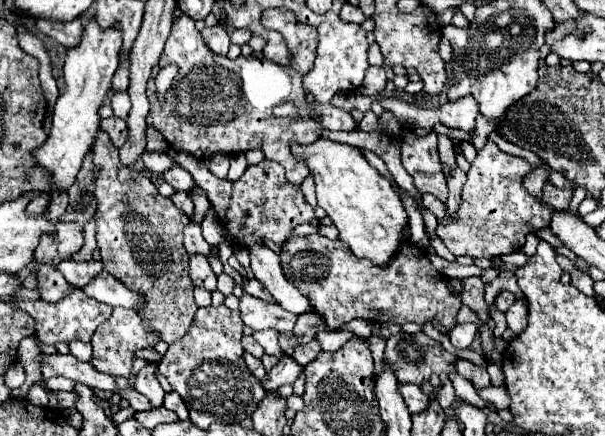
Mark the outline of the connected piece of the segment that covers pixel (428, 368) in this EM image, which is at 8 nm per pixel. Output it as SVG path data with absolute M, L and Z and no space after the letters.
M395 334L387 340L385 352L383 352L385 362L391 362L391 370L395 370L399 382L411 382L411 384L421 384L429 380L431 374L449 374L455 372L455 356L447 352L437 340L429 338L427 334Z

